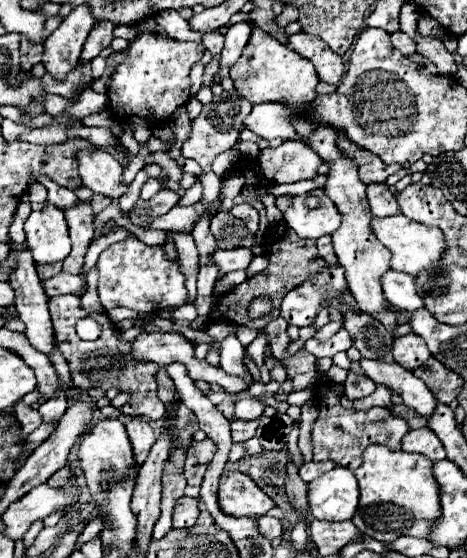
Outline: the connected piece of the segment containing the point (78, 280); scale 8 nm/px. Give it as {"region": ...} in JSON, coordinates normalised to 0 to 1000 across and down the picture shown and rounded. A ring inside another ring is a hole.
{"region":[[[131,487],[126,495],[113,495],[109,502],[96,502],[92,513],[96,513],[101,530],[109,530],[109,534],[131,530],[131,527],[173,527],[186,516],[186,509],[173,495],[139,491],[139,487]]]}

